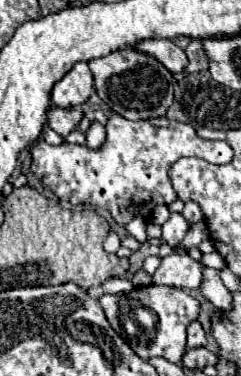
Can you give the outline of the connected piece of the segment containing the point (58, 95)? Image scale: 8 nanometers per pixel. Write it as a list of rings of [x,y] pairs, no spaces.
[[[78,62],[52,90],[52,102],[58,108],[84,104],[94,92],[94,76],[88,62]]]

